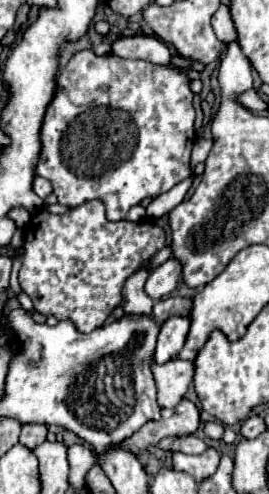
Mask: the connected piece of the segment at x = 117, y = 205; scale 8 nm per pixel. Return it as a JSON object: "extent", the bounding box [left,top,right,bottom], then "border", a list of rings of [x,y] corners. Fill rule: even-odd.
{"extent":[37,49,195,221],"border":[[[91,49],[79,51],[77,55],[73,55],[69,59],[65,69],[57,77],[57,93],[55,93],[51,105],[47,107],[47,113],[45,113],[45,119],[43,119],[43,131],[41,131],[43,153],[41,153],[39,163],[37,163],[37,175],[45,177],[53,185],[53,193],[57,195],[57,201],[61,205],[79,207],[85,201],[99,199],[105,205],[107,219],[109,221],[121,221],[121,219],[125,219],[127,211],[133,205],[139,205],[143,199],[159,197],[161,193],[169,191],[173,185],[181,183],[183,179],[187,179],[191,175],[191,147],[195,143],[193,121],[195,121],[195,109],[193,109],[193,93],[189,89],[189,79],[183,73],[179,73],[177,69],[163,67],[163,65],[153,65],[153,63],[141,61],[141,59],[123,59],[123,57],[117,57],[113,53],[97,57]]]}

